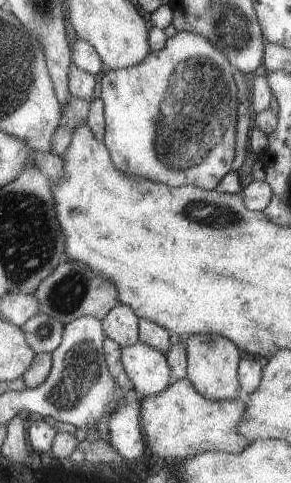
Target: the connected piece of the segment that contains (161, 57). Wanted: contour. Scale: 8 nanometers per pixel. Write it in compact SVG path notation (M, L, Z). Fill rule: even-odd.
M177 31L161 50L149 52L140 63L101 73L97 82L101 87L99 98L104 102L102 142L116 169L171 188L191 185L213 191L219 180L232 170L235 157L238 96L235 96L233 77L224 52L203 35L185 31Z

